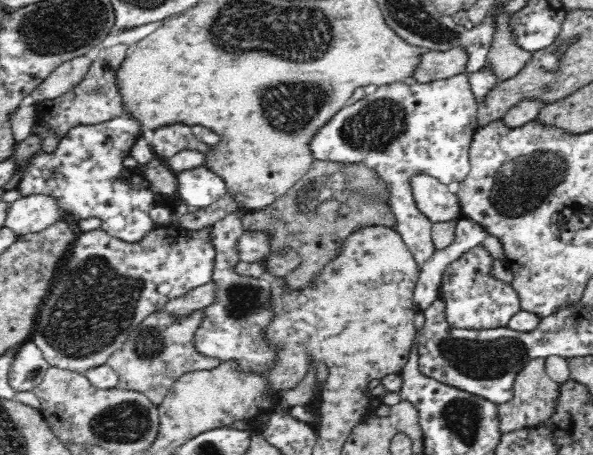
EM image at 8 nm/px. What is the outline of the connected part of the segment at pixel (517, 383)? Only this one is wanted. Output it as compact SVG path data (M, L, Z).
M537 357L523 365L514 381L514 397L508 403L498 404L500 433L524 426L541 425L556 411L560 401L560 384L552 380L545 370L545 358Z

